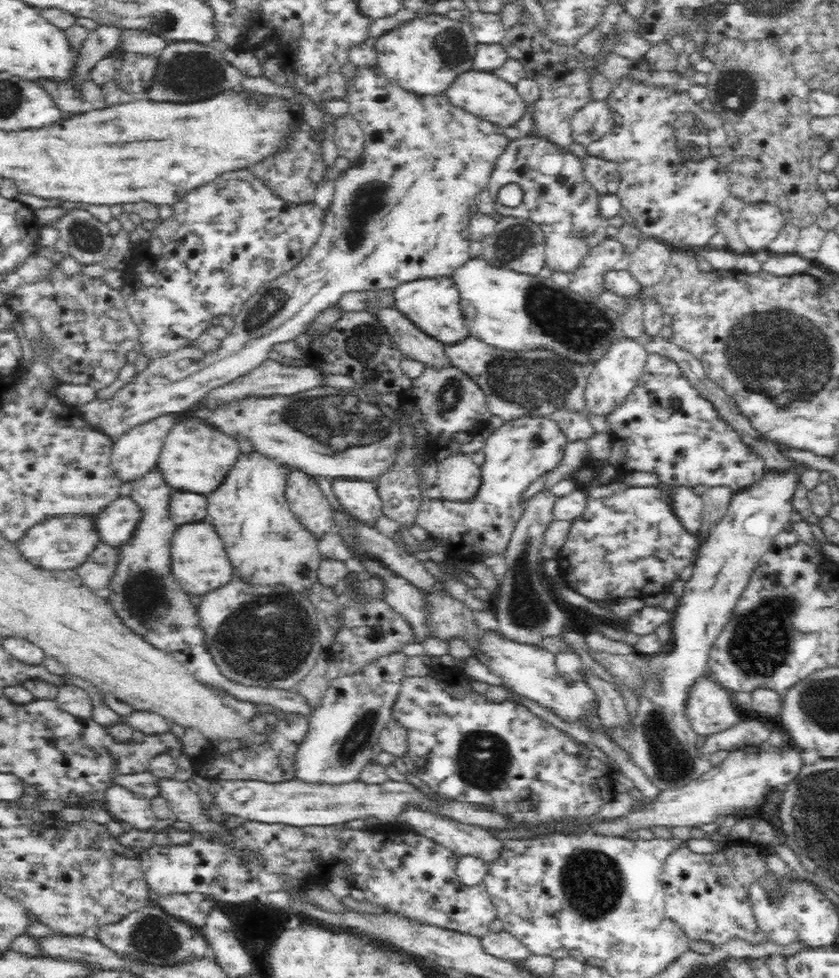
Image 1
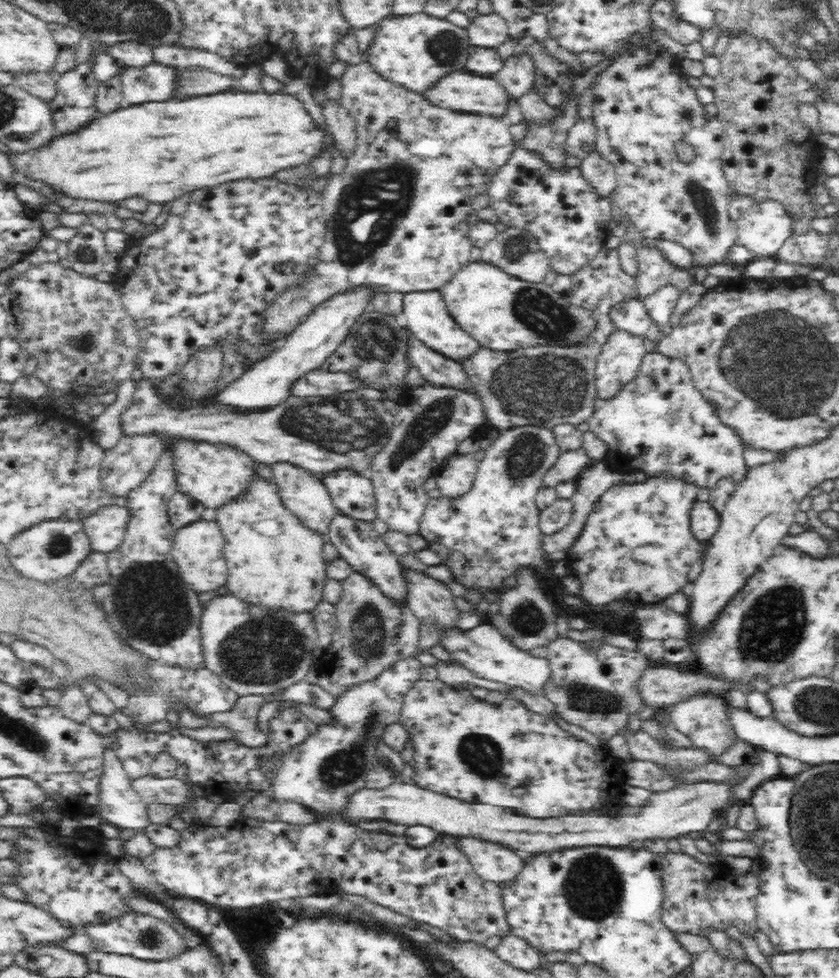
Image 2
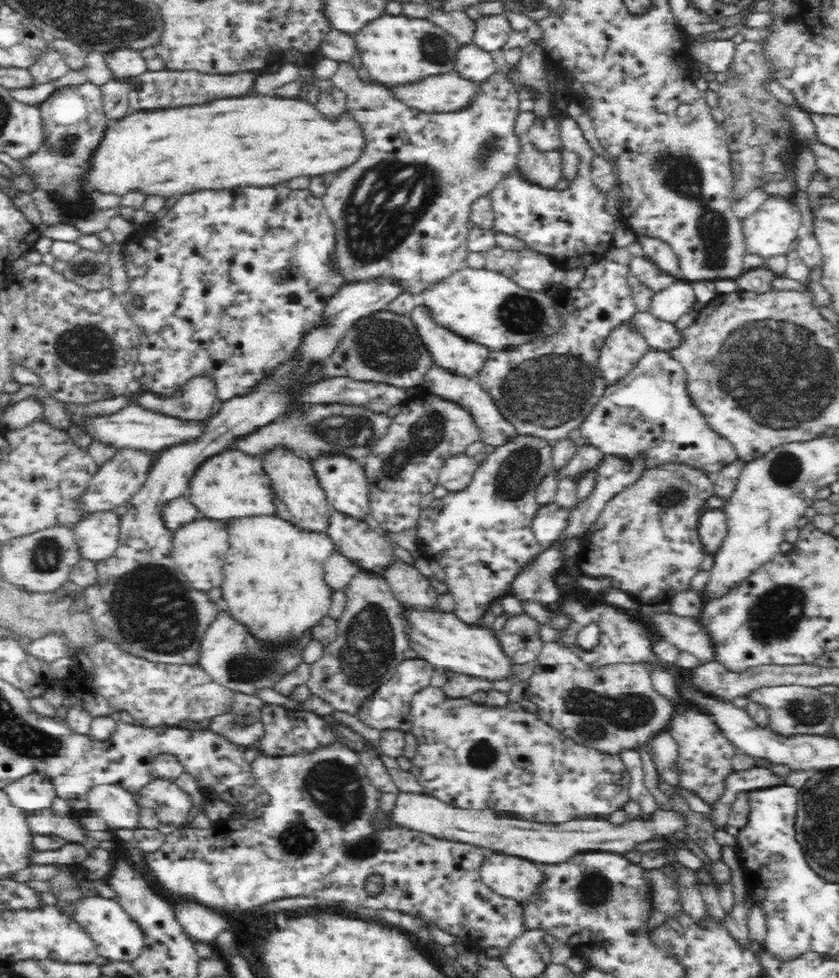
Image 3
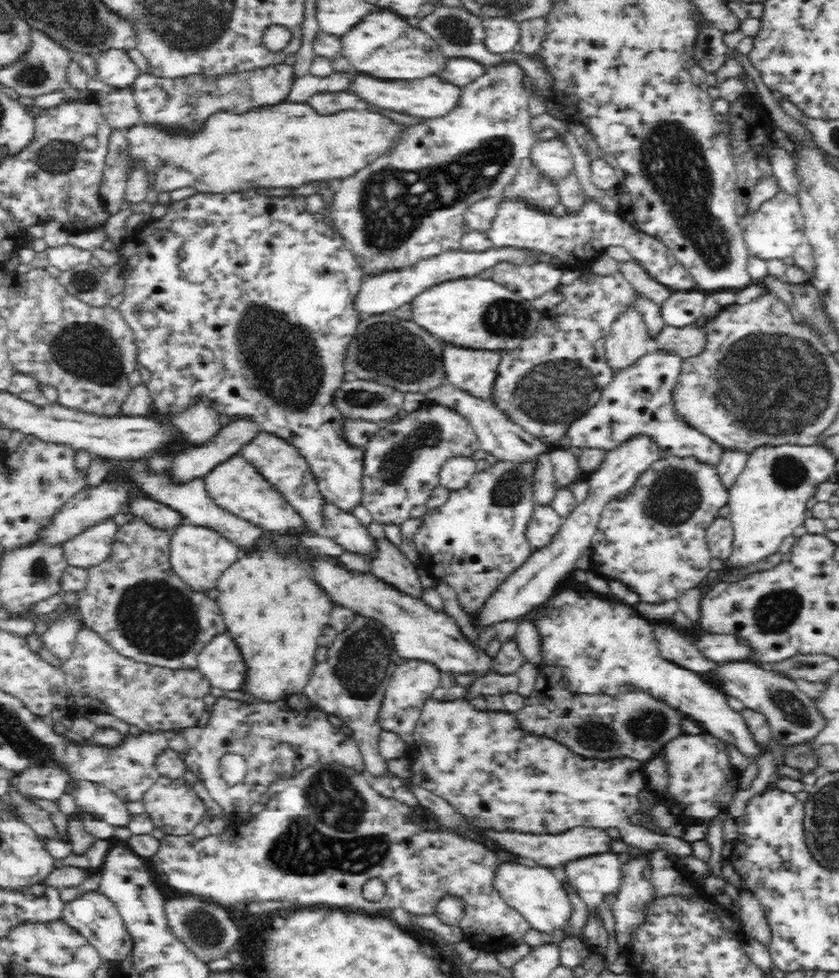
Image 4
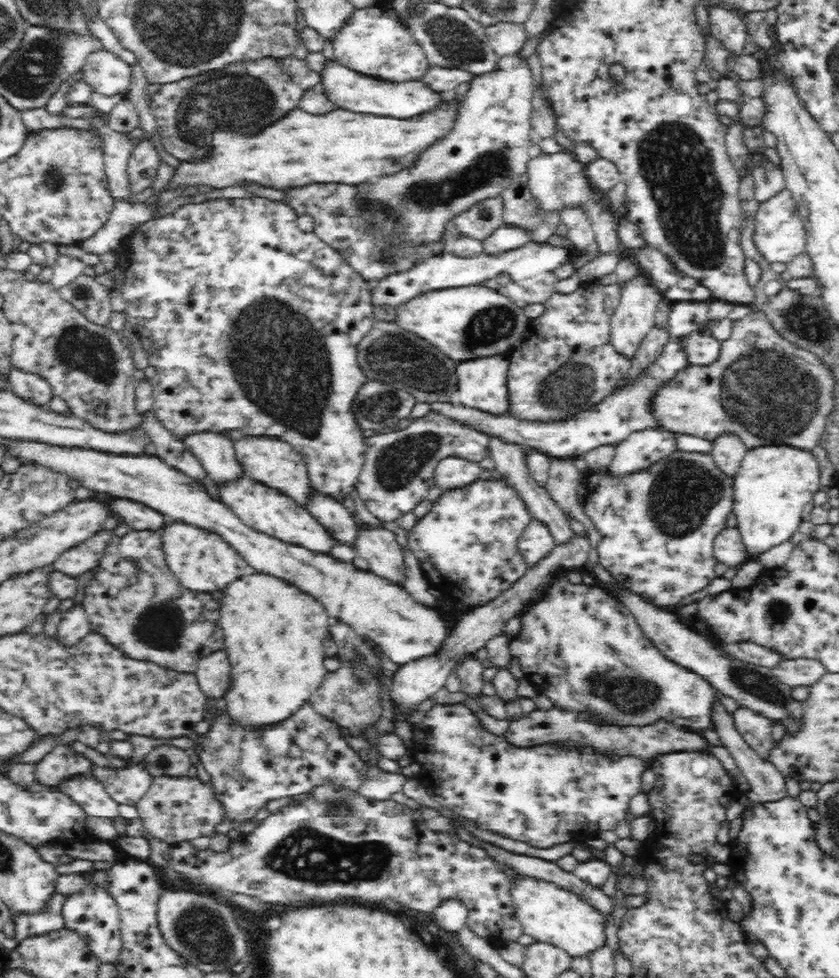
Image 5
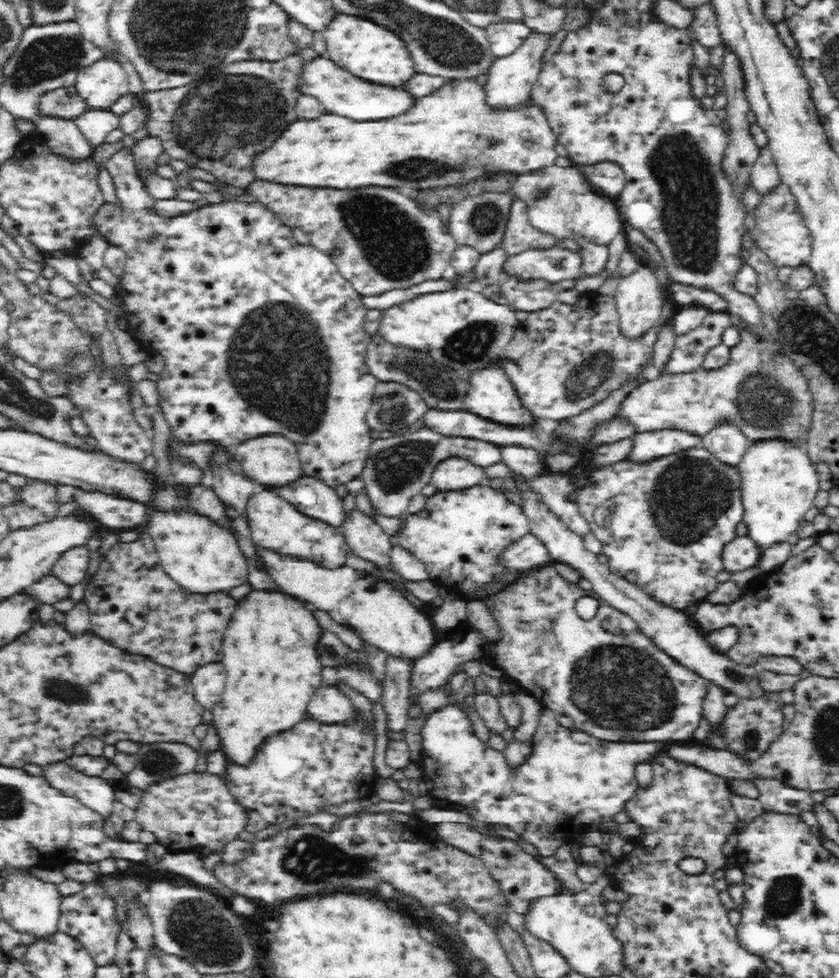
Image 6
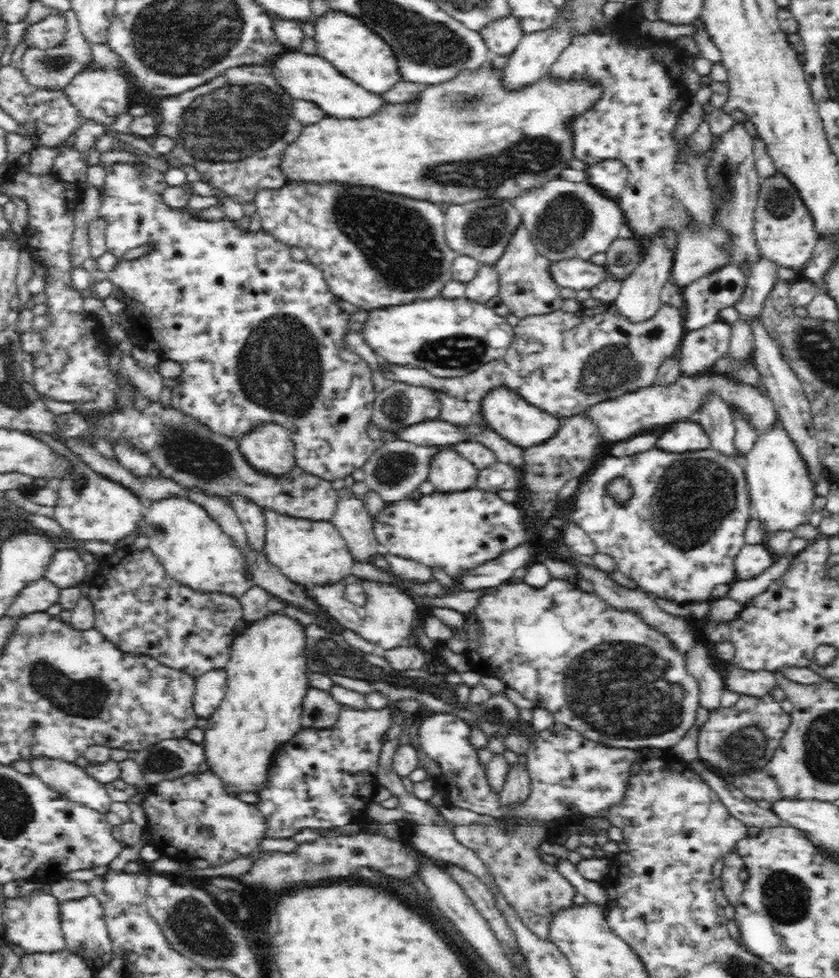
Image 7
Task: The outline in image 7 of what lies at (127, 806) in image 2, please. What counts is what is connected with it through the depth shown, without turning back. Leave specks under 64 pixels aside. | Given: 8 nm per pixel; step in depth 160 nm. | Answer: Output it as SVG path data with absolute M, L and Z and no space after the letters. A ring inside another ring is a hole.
M38 758L30 763L33 775L68 800L104 814L109 812L112 799L107 785L91 778L80 766L48 758Z

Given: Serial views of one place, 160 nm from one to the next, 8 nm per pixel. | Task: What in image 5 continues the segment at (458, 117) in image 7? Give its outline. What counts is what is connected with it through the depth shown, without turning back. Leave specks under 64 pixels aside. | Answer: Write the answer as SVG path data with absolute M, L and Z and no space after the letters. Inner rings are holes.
M448 100L434 112L408 119L340 109L330 114L290 110L286 116L264 126L256 134L216 128L212 148L198 160L179 160L168 189L210 186L213 189L260 184L283 192L314 182L360 184L380 174L408 166L418 152L436 142L451 126L459 101Z

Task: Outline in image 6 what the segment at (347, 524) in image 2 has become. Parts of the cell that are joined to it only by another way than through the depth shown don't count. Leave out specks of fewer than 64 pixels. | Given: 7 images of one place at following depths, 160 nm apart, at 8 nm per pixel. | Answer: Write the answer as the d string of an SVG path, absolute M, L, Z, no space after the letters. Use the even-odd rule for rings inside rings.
M304 476L292 485L272 487L271 490L288 499L300 512L342 532L348 513L342 509L342 499L335 490L322 481Z

